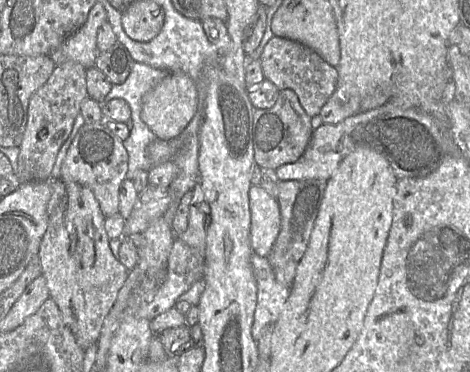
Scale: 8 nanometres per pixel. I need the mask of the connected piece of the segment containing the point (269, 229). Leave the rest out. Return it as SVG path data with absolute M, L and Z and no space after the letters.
M261 186L249 190L251 211L250 241L253 253L267 257L281 230L281 212L278 200Z

